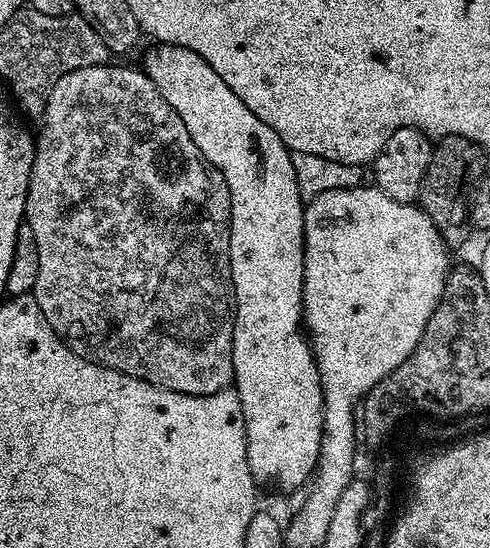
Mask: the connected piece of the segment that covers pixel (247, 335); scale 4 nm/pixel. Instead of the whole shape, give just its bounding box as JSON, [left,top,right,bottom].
[142,44,324,490]

